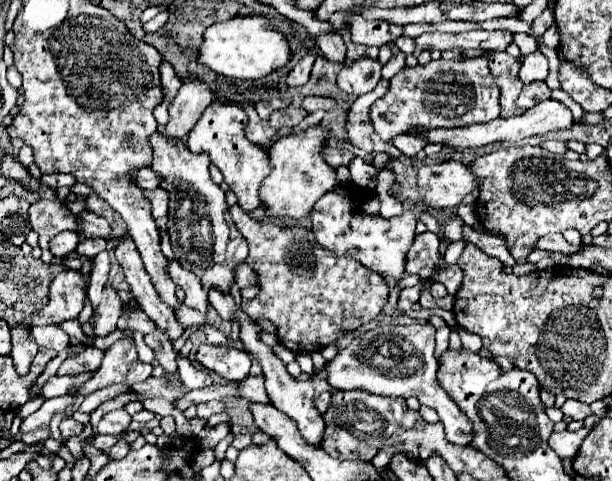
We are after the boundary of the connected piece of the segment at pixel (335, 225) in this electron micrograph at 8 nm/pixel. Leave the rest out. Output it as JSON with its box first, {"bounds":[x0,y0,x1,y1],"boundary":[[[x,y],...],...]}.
{"bounds":[312,187,416,279],"boundary":[[[336,187],[334,191],[326,193],[318,205],[314,205],[312,213],[312,231],[316,235],[318,245],[324,249],[330,249],[332,253],[340,257],[352,257],[360,261],[364,267],[380,273],[380,275],[392,275],[396,279],[404,277],[404,263],[406,253],[414,241],[416,235],[416,211],[404,211],[400,217],[382,217],[382,215],[370,215],[360,209],[354,201],[354,193],[350,187]]]}

